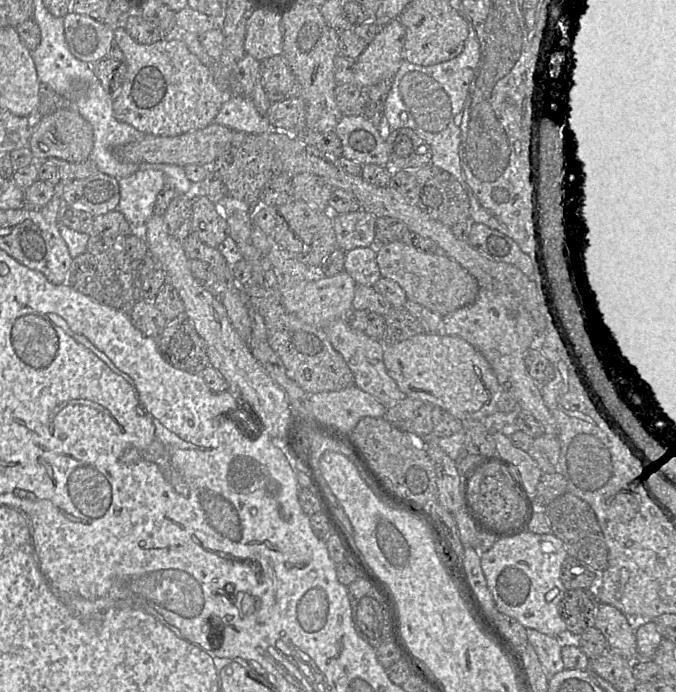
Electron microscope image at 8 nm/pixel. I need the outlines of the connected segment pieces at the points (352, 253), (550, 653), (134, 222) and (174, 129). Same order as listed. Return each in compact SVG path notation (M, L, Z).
M360 247L346 252L344 271L357 285L373 287L382 277L376 262L375 247Z
M527 629L527 638L548 676L554 676L565 669L562 659L563 639L543 634L534 629Z
M142 168L136 173L124 177L118 180L120 188L120 201L118 203L119 210L128 221L131 227L131 232L141 232L143 236L143 228L146 225L148 219L154 214L154 205L156 197L161 189L166 185L166 179L164 173L157 168Z
M115 27L114 43L123 52L126 64L125 80L113 97L113 112L117 120L133 126L144 134L167 137L203 129L213 123L228 93L215 82L211 66L204 65L191 53L179 35L164 36L152 44L140 44L123 27Z

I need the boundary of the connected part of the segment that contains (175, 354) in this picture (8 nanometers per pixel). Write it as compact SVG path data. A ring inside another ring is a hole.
M184 312L167 321L155 342L162 358L176 369L201 374L210 365L206 344Z

